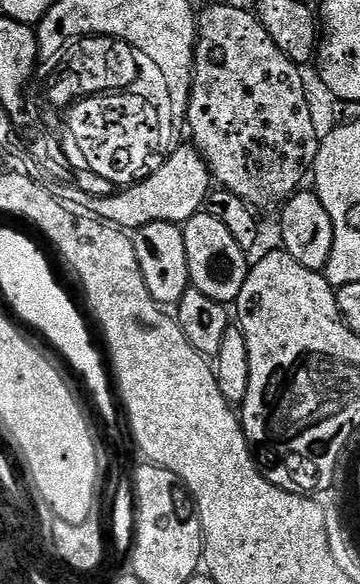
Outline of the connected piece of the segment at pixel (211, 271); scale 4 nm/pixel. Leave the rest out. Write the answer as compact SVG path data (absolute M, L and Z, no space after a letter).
M202 212L191 216L191 220L184 222L183 229L192 289L203 292L203 296L211 296L211 300L222 304L236 303L249 275L250 262L246 258L246 251L235 244L235 236L227 232L221 221L215 220L215 216L210 214Z

